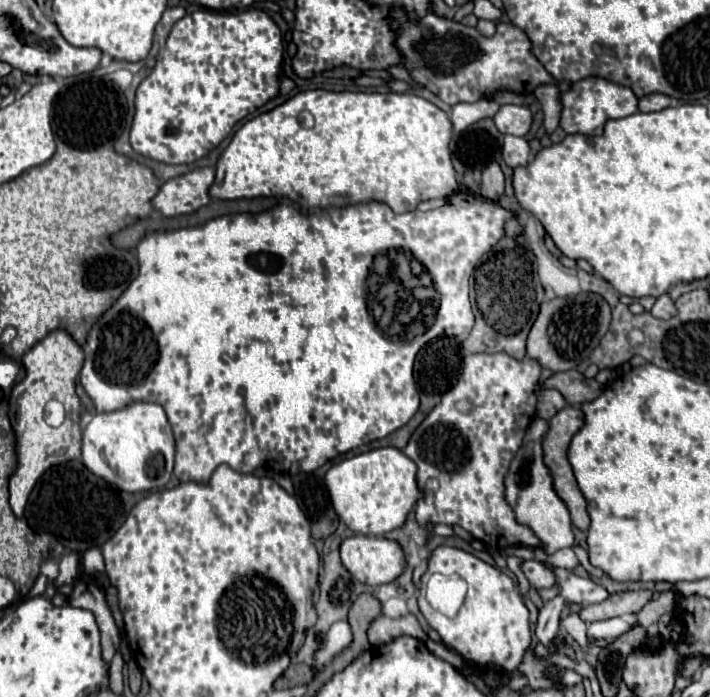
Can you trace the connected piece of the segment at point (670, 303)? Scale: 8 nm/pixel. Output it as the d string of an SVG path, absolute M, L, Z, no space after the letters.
M662 294L660 298L656 298L650 314L654 318L660 318L660 320L668 320L676 314L676 306L674 306L674 300L670 298L670 294Z

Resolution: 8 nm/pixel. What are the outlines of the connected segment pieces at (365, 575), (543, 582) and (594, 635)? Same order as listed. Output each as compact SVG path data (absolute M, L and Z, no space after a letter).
M350 536L340 544L344 568L360 582L380 586L396 580L404 570L402 548L388 538Z
M524 560L522 562L522 572L526 574L526 578L530 580L530 584L534 588L550 588L556 582L556 576L552 570L548 570L546 566L542 566L540 562L534 560Z
M620 616L602 620L602 622L592 622L588 630L588 642L594 644L594 640L616 640L620 638L620 634L626 634L628 630L632 630L634 624L636 624L634 620L626 620Z

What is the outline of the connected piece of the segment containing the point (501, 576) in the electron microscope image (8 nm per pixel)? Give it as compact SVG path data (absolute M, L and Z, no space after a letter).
M438 546L430 558L428 558L428 570L422 576L422 582L428 582L428 578L434 574L460 574L464 582L468 584L466 600L462 608L458 610L456 618L442 616L440 612L432 610L428 600L424 598L424 592L418 596L420 610L428 624L442 636L444 644L460 652L466 660L476 664L492 664L500 666L506 672L512 672L520 666L524 652L530 648L530 624L528 624L528 608L524 604L524 598L516 590L512 578L504 574L500 568L486 564L484 560L476 558L470 552L464 552L460 548L452 546Z

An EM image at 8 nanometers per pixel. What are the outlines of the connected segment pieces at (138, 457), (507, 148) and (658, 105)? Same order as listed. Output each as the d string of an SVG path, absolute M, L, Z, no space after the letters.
M134 402L116 412L96 414L84 428L82 462L96 476L124 492L148 492L168 484L174 466L174 436L164 408L150 402Z
M504 136L504 146L502 146L502 160L510 168L526 166L530 158L530 146L524 138L518 136Z
M648 94L638 100L640 112L656 112L656 110L664 110L668 106L670 106L670 98L666 94Z

